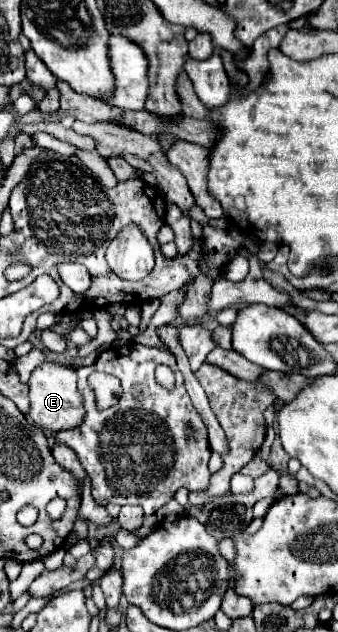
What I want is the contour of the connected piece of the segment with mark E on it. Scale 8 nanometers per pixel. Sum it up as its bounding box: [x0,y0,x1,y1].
[28,361,84,433]

